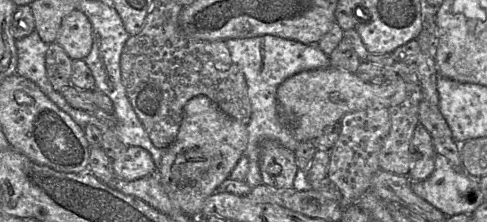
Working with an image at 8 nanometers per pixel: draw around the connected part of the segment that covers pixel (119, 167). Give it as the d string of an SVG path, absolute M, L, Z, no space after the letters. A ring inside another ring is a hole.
M127 146L126 150L112 160L116 178L133 181L156 173L155 163L150 153L139 146Z

